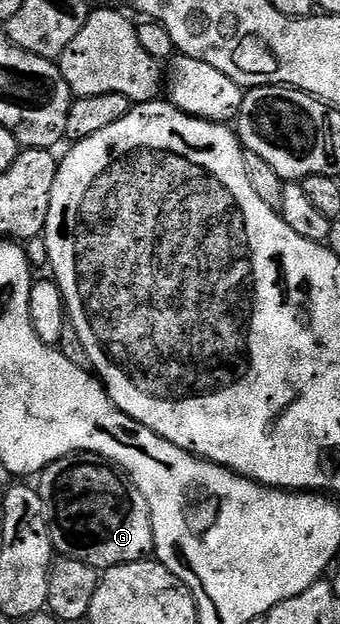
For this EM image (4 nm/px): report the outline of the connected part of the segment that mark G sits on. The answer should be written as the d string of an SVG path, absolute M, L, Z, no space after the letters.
M79 453L48 465L37 480L36 490L48 505L50 536L59 556L105 569L135 563L153 552L154 530L148 501L121 467L99 455Z

